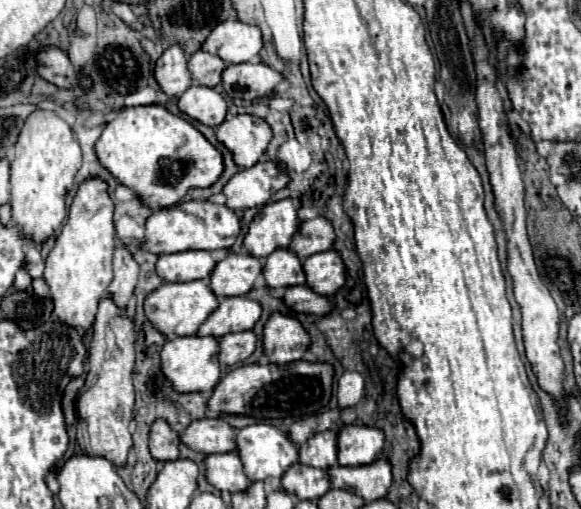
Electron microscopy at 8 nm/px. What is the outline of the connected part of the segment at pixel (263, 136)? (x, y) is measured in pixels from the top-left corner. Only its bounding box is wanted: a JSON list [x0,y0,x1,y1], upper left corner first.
[216,116,272,168]

